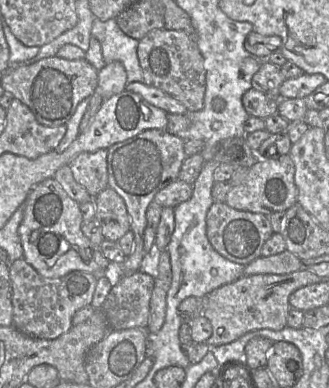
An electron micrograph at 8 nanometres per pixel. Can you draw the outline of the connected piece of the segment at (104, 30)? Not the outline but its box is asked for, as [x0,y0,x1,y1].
[91,17,144,84]

